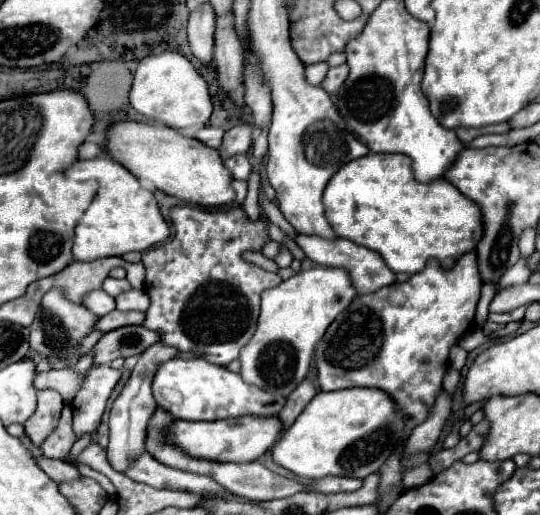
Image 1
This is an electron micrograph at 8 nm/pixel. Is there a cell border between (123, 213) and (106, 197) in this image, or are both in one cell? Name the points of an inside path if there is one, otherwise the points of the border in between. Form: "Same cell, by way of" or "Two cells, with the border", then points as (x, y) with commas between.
Same cell, by way of (121, 199)

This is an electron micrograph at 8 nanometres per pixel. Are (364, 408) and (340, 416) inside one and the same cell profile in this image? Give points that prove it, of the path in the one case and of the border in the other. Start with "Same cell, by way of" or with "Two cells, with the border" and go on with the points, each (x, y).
Same cell, by way of (352, 414)

